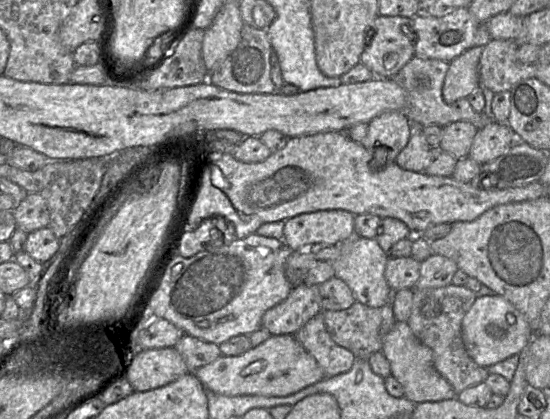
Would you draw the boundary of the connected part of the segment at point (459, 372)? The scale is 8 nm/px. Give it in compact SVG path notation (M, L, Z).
M451 283L438 288L413 289L408 326L415 337L432 350L435 369L448 381L456 395L470 386L485 382L489 375L486 368L477 365L467 354L461 336L462 319L477 296L465 285L456 286Z

